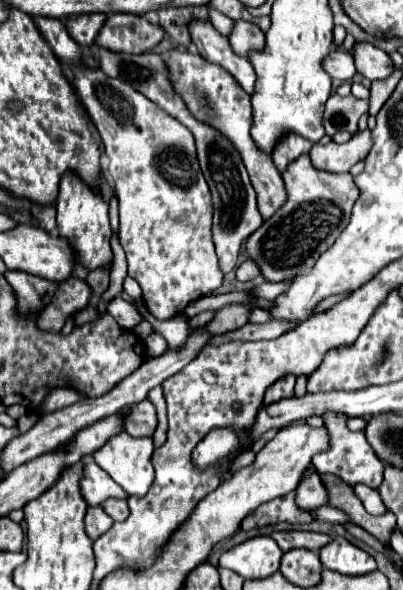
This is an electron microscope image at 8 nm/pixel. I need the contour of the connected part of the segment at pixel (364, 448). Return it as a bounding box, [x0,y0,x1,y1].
[312,413,384,487]

